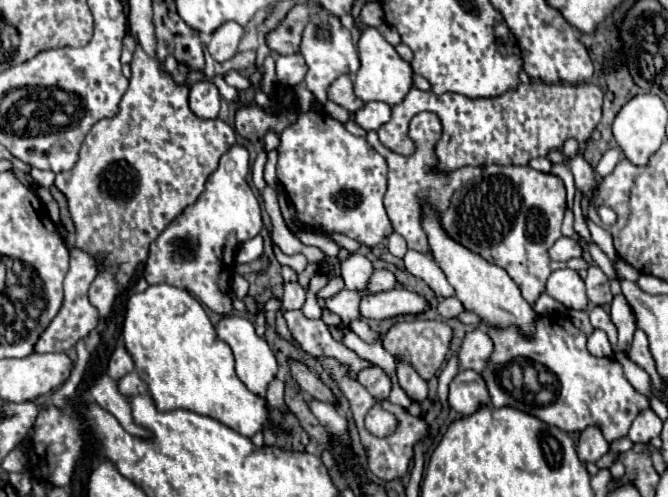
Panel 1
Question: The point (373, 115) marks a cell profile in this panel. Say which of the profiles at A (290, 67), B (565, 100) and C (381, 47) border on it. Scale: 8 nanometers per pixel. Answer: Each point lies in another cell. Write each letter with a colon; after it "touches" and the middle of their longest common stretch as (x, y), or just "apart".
A: apart
B: touches (385, 120)
C: touches (379, 101)

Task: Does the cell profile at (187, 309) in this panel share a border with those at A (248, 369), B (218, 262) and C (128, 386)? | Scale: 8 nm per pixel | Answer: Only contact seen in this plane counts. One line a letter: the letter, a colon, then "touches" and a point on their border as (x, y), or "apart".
A: touches (234, 365)
B: touches (183, 289)
C: touches (143, 380)

